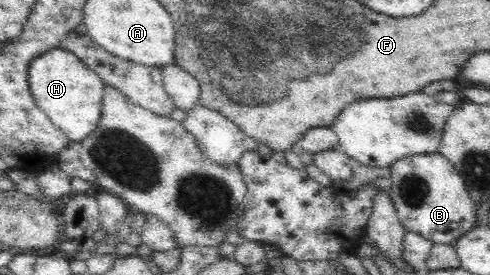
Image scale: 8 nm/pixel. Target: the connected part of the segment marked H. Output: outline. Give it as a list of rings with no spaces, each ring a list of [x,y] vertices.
[[[53,48],[31,61],[28,69],[30,93],[38,108],[61,129],[71,143],[78,144],[99,123],[105,85],[75,54]]]

